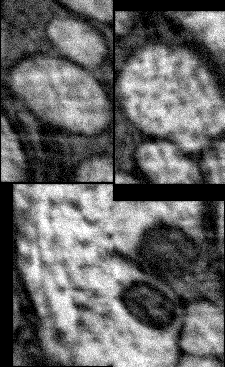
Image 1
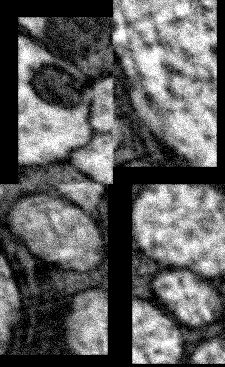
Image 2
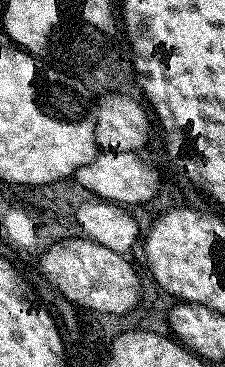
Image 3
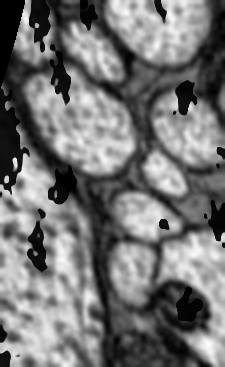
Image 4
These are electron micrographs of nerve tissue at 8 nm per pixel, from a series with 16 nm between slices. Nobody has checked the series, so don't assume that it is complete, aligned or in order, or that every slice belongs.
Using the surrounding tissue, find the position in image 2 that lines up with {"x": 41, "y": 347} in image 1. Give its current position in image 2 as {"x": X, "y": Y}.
{"x": 133, "y": 108}

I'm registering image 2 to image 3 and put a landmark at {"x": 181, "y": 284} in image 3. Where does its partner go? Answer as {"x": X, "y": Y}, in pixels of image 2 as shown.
{"x": 165, "y": 250}

